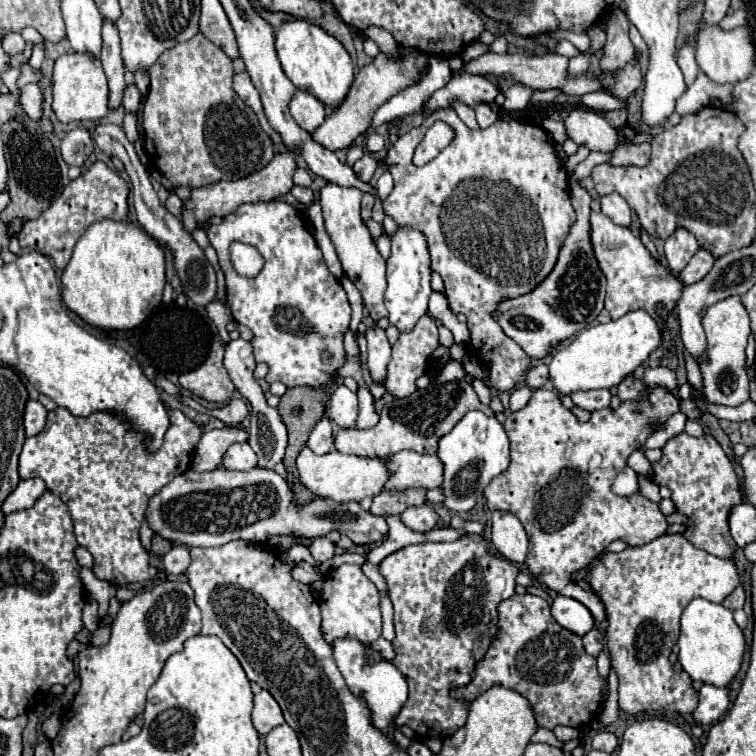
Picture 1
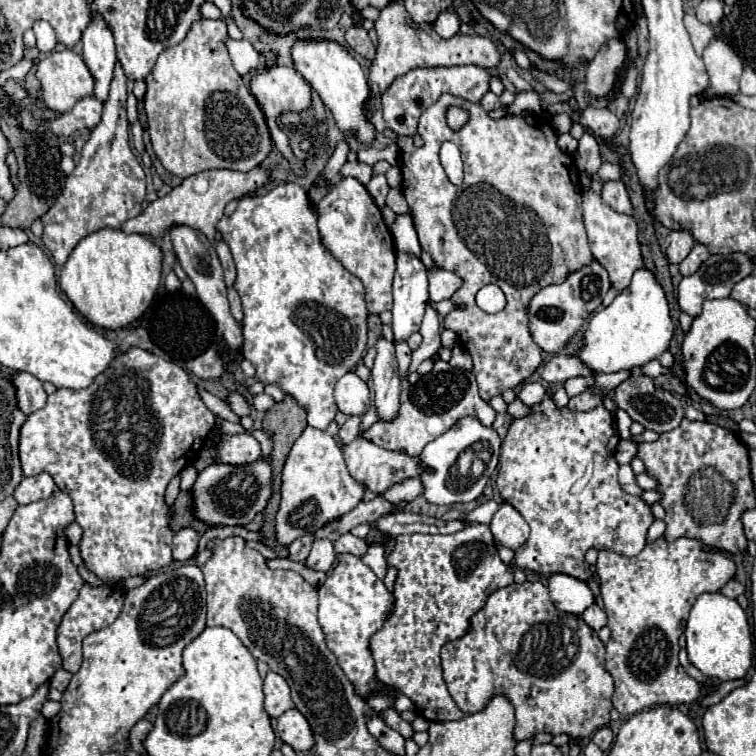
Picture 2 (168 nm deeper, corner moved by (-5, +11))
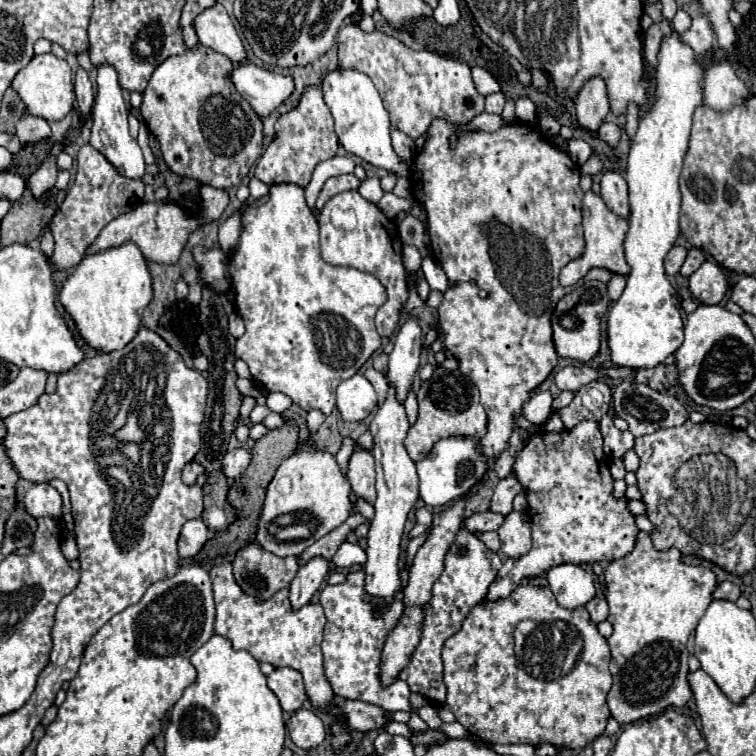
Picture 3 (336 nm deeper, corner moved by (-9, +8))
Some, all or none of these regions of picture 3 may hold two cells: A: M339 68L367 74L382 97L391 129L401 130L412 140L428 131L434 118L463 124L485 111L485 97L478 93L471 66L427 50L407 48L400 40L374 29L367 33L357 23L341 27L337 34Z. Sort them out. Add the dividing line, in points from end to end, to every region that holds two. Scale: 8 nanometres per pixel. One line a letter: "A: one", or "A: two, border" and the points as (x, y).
A: one

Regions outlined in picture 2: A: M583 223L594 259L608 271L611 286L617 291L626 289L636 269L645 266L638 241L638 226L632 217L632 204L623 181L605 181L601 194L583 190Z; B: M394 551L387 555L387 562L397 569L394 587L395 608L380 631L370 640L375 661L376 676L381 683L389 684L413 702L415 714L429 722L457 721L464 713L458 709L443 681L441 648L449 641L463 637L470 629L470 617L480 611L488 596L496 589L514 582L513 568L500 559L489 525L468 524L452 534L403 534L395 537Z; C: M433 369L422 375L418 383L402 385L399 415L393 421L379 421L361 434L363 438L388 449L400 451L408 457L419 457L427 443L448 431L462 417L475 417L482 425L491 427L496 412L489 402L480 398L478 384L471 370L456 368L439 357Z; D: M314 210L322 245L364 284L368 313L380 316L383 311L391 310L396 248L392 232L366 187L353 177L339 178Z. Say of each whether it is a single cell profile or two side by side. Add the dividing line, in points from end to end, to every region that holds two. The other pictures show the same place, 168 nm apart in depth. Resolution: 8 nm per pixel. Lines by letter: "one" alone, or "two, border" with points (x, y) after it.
A: two, border (601, 194), (601, 200), (605, 204), (617, 212), (631, 214)
B: one
C: one
D: one

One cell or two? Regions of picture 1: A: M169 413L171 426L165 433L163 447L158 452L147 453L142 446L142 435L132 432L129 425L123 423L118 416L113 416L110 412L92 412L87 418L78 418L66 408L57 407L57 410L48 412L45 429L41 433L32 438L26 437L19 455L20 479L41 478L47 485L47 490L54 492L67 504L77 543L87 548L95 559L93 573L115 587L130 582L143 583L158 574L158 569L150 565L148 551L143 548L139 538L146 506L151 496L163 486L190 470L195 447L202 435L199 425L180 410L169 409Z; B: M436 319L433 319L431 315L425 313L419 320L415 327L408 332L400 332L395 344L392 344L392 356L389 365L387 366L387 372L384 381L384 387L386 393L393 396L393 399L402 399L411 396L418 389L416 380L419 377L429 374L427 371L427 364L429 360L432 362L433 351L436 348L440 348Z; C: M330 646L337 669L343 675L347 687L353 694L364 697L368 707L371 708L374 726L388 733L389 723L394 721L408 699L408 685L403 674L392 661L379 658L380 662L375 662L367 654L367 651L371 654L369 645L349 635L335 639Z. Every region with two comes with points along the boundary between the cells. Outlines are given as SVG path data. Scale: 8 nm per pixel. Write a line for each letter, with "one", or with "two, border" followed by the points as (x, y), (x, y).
A: one
B: one
C: one

